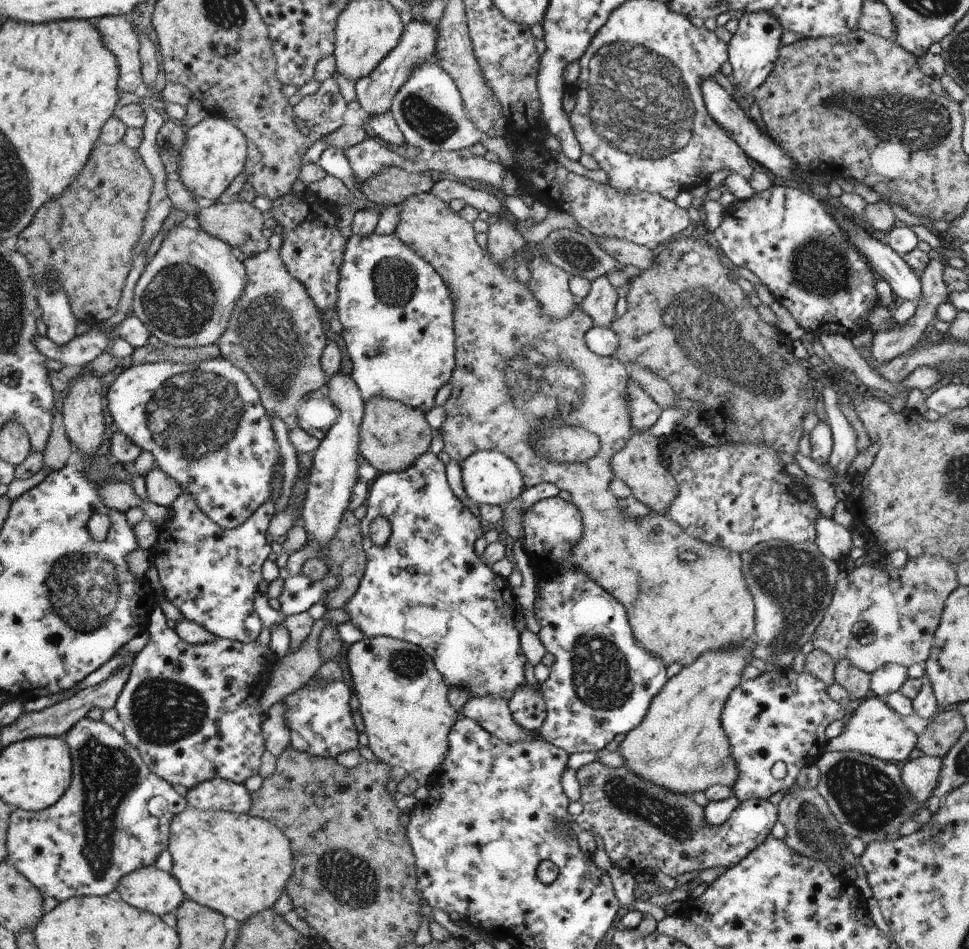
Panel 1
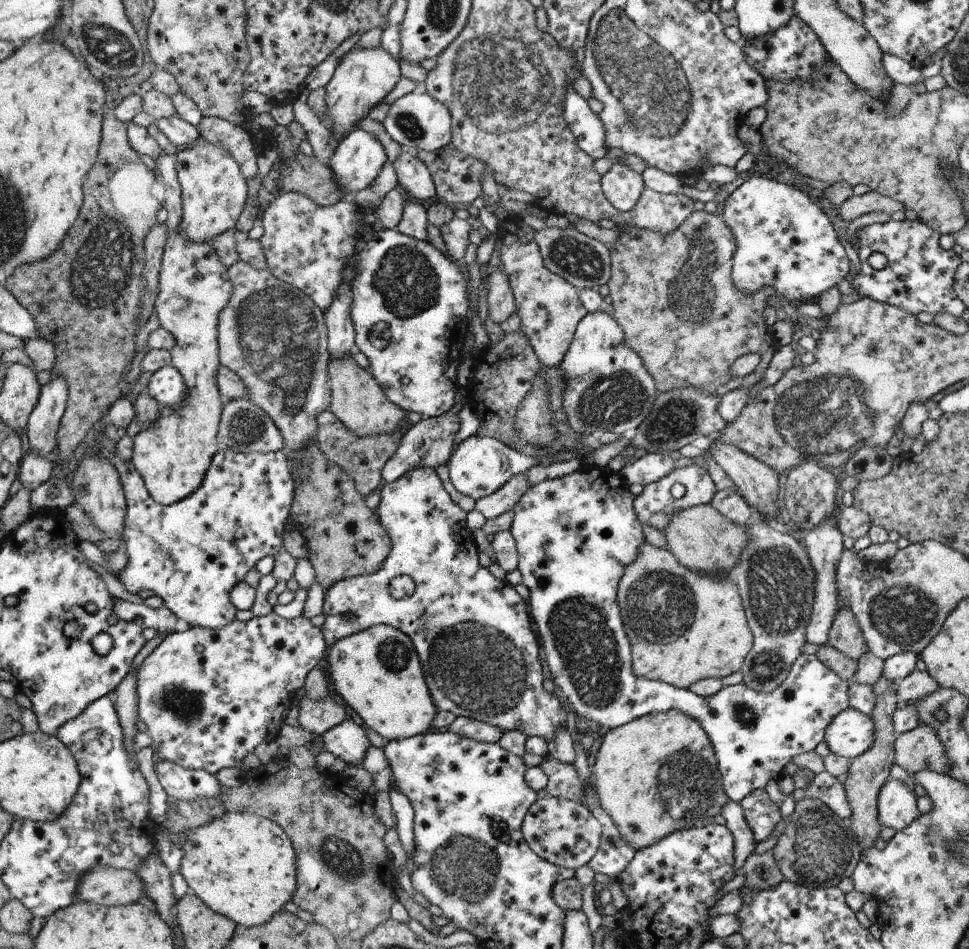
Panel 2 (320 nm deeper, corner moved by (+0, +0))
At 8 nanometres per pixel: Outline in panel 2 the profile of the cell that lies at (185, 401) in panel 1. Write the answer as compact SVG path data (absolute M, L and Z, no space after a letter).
M168 365L153 374L146 391L159 402L162 410L164 407L179 407L187 395L187 385L179 369Z

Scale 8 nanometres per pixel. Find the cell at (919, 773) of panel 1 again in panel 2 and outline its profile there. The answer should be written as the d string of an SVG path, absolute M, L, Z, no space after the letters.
M890 777L884 783L877 798L878 820L882 828L888 827L889 829L894 829L896 832L906 828L913 820L916 820L920 816L916 801L916 794L906 784Z

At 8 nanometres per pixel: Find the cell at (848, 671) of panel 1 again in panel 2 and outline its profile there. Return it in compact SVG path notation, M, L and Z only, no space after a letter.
M850 607L837 609L826 644L856 660L867 652L867 642Z

